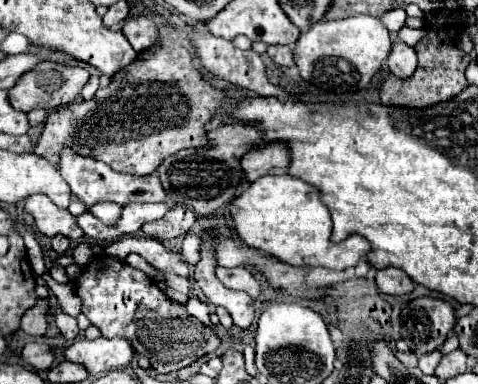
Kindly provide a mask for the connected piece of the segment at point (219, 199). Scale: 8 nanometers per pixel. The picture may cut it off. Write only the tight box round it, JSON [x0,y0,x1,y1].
[158,124,260,216]

